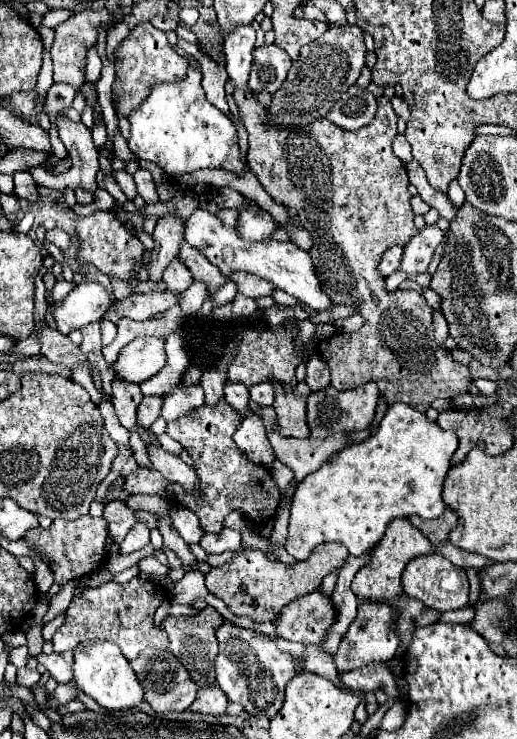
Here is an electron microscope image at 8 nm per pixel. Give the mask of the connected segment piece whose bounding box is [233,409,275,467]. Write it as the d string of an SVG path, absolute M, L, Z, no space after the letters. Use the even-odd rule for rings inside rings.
M251 409L247 413L247 419L241 421L237 433L235 433L235 443L241 451L247 453L247 457L261 465L261 467L271 467L271 463L275 461L275 455L273 455L273 447L267 439L267 431L265 431L265 425L261 421L261 417Z

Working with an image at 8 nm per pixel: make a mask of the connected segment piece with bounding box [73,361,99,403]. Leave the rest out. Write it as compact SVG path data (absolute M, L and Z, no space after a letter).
M83 361L83 363L79 363L79 365L73 367L73 379L89 391L91 399L95 399L95 401L99 403L99 391L95 389L93 379L91 379L91 375L89 375L89 363L87 363L87 361Z

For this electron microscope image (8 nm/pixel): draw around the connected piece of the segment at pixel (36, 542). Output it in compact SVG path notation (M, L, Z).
M83 515L79 519L67 521L67 519L55 519L51 527L35 527L25 533L25 541L29 541L39 557L45 559L47 567L53 573L53 579L59 587L67 585L73 579L81 579L91 575L91 567L99 567L105 563L109 551L107 551L107 541L109 541L109 523L103 517L91 517Z

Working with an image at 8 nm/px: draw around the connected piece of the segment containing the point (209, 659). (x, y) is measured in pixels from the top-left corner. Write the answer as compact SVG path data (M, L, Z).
M205 607L197 611L195 615L167 615L161 623L161 627L169 635L169 651L185 665L185 669L191 673L191 679L201 685L213 685L215 683L215 667L213 661L217 657L217 641L215 641L215 629L223 623L223 617L217 609Z

